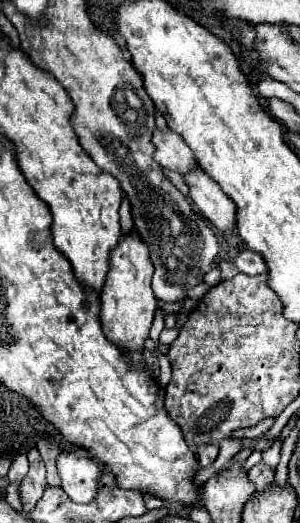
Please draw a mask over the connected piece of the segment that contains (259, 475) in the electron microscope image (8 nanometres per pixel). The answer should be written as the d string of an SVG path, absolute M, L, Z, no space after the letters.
M261 461L253 469L249 469L249 479L255 483L256 490L261 491L267 487L267 483L271 483L275 479L275 469Z

